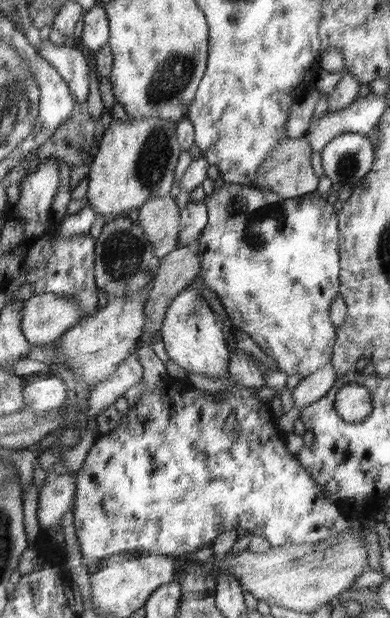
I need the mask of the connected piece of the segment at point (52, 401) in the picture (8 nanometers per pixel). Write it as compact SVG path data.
M51 373L30 376L23 390L24 409L39 415L49 414L67 401L67 385Z

